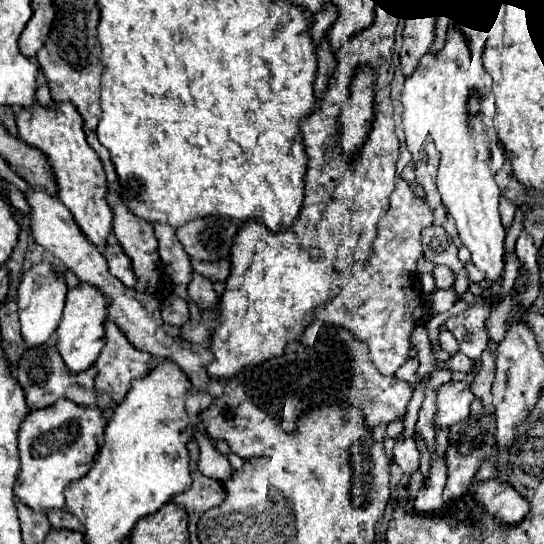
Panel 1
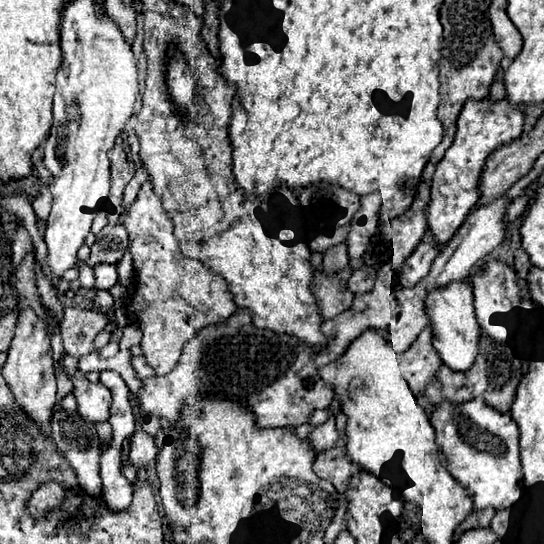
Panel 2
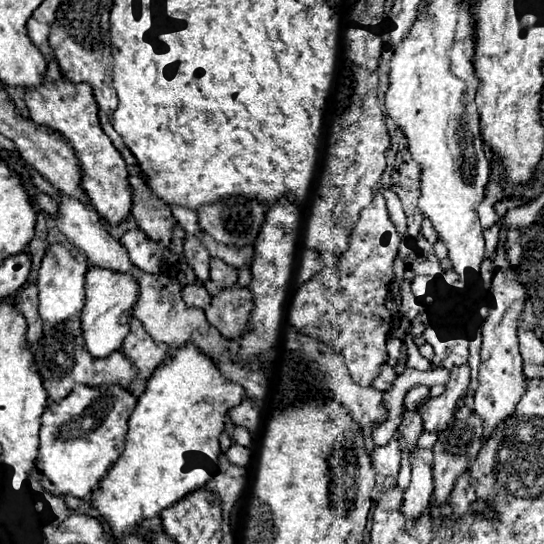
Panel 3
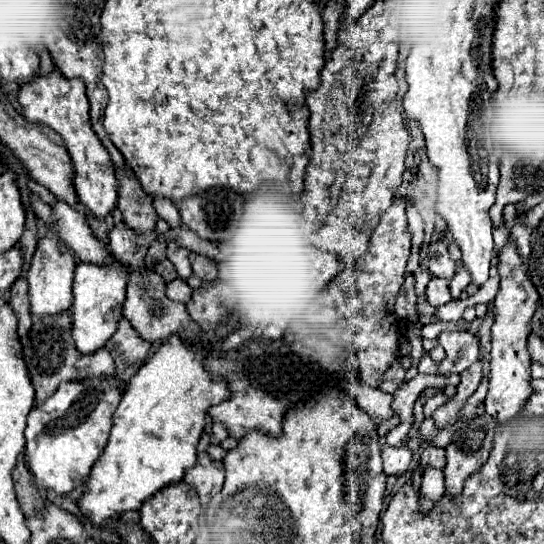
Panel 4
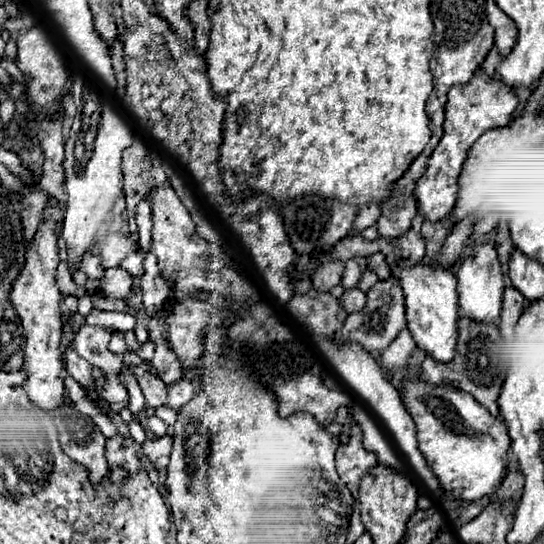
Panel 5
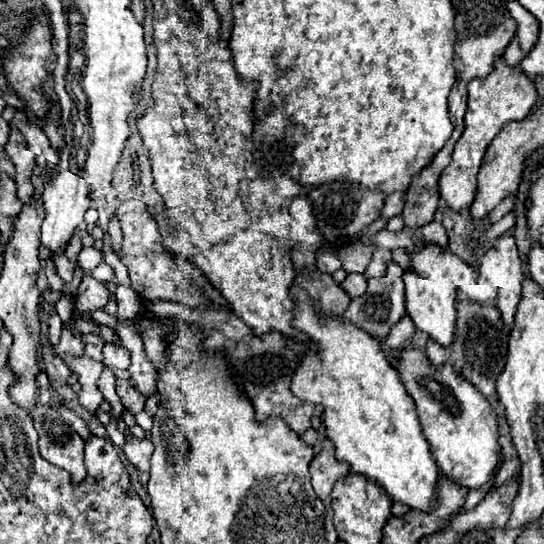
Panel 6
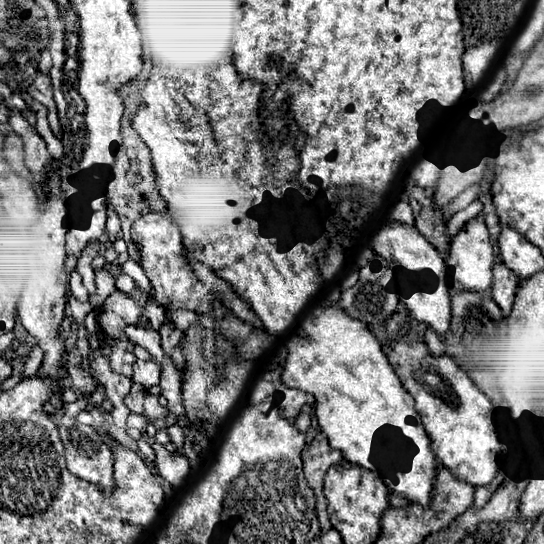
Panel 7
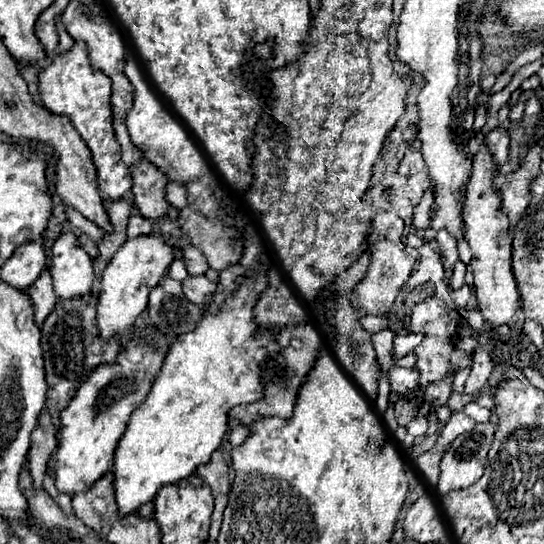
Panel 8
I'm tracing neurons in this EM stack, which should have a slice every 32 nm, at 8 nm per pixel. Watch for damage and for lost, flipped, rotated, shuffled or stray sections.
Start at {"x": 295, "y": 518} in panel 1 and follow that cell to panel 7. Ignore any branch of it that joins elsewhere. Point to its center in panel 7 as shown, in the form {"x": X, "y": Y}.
{"x": 221, "y": 473}

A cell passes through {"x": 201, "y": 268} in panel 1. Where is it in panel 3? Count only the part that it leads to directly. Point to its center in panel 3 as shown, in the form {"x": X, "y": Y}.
{"x": 238, "y": 257}

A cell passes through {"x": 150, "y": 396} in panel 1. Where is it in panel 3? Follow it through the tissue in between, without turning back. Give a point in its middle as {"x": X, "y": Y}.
{"x": 173, "y": 446}

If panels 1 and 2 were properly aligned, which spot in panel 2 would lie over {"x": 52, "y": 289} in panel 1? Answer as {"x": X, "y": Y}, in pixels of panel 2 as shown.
{"x": 487, "y": 290}

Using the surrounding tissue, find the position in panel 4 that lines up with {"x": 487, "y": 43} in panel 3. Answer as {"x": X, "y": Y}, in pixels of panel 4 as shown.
{"x": 499, "y": 45}

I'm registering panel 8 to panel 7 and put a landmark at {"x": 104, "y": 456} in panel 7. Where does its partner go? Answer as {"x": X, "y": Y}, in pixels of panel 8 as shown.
{"x": 447, "y": 462}

